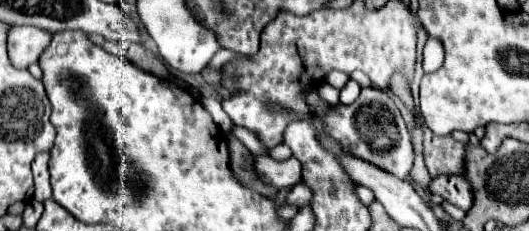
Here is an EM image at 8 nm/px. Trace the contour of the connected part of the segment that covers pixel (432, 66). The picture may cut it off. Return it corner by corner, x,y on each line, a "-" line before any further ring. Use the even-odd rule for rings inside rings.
427,39
423,49
423,71
435,73
443,65
443,47
435,39

